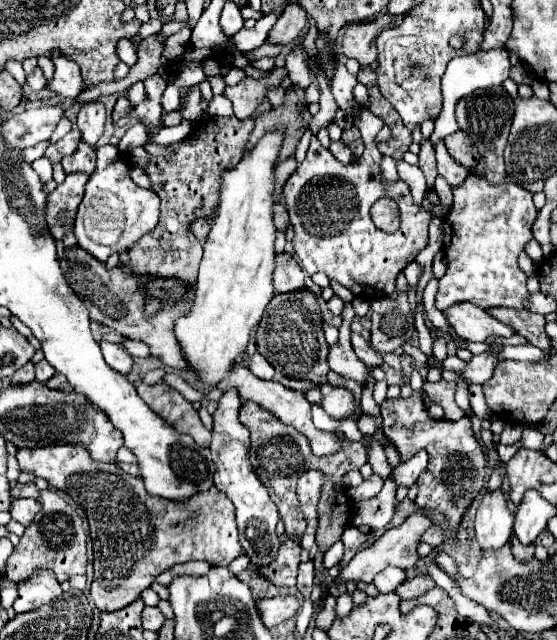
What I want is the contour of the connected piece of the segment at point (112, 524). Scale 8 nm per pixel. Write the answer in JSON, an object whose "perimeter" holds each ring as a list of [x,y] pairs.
{"perimeter":[[[52,444],[32,450],[18,450],[16,458],[22,472],[32,472],[48,480],[50,486],[70,494],[70,498],[86,510],[90,536],[94,542],[94,582],[90,588],[90,596],[102,612],[114,612],[134,602],[142,594],[142,590],[148,588],[154,582],[154,578],[172,564],[204,560],[210,566],[228,566],[234,558],[244,554],[238,542],[236,508],[230,502],[230,498],[214,486],[208,492],[196,494],[196,498],[192,498],[188,504],[176,504],[164,498],[148,496],[144,482],[138,476],[134,478],[124,474],[118,464],[104,464],[92,460],[88,456],[88,450],[84,450],[84,446]]]}

